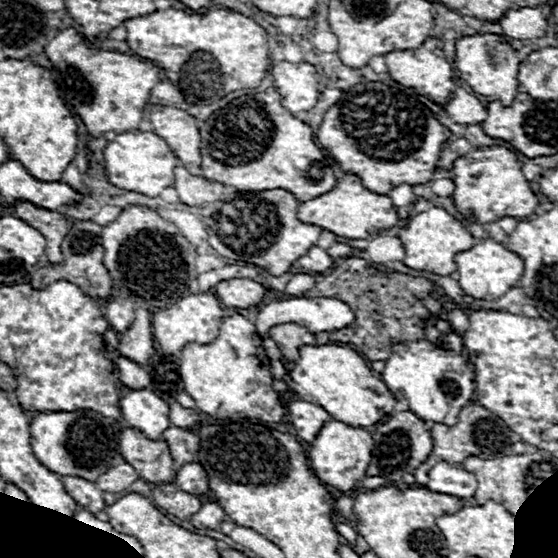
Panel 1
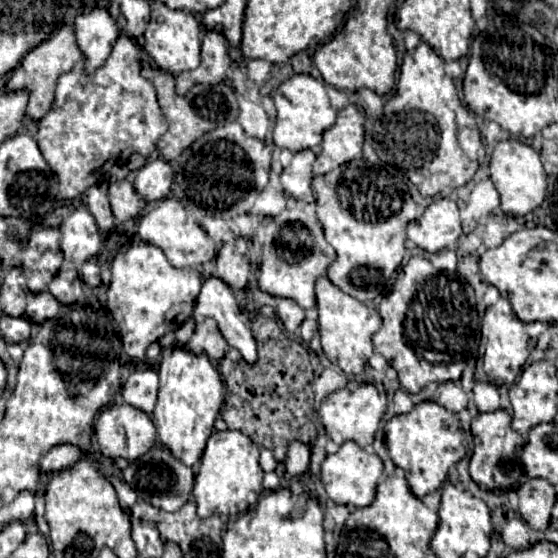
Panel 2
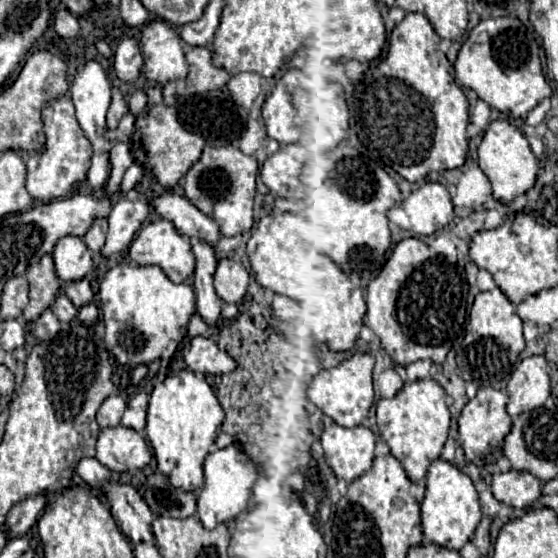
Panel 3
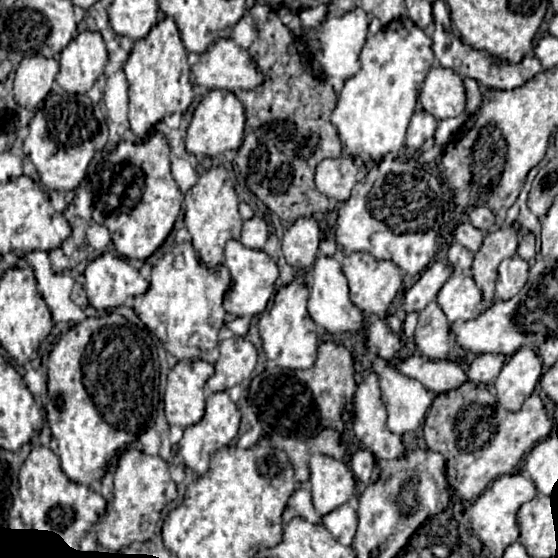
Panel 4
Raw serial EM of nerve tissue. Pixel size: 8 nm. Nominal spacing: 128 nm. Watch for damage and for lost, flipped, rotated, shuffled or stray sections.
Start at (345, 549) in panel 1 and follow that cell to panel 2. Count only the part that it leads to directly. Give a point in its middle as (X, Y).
(62, 456)

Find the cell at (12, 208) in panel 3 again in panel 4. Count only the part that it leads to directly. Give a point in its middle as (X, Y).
(518, 379)

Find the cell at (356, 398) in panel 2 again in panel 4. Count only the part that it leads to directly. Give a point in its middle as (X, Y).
(217, 124)

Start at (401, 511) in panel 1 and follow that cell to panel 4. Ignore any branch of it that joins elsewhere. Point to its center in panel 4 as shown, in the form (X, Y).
(500, 13)

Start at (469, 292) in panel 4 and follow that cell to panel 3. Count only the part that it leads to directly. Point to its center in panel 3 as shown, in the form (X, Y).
(73, 261)

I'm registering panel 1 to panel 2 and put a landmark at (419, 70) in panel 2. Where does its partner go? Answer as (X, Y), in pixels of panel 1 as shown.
(139, 40)

